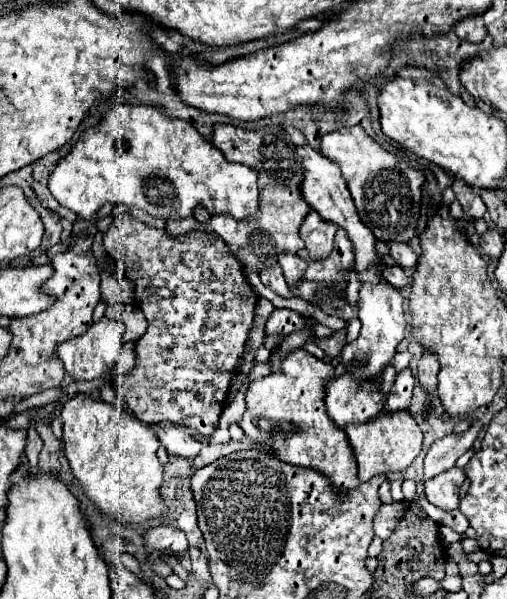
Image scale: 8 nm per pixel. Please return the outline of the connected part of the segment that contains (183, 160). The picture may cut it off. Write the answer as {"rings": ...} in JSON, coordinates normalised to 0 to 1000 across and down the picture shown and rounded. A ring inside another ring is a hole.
{"rings":[[[227,172],[193,209],[174,212],[142,242],[138,255],[122,262],[95,299],[99,322],[138,352],[162,366],[178,366],[209,336],[272,346],[304,362],[343,366],[375,362],[387,342],[410,346],[414,356],[458,356],[465,366],[489,366],[509,346],[509,285],[442,265],[442,255],[402,232],[379,205],[331,195],[304,175]]]}

